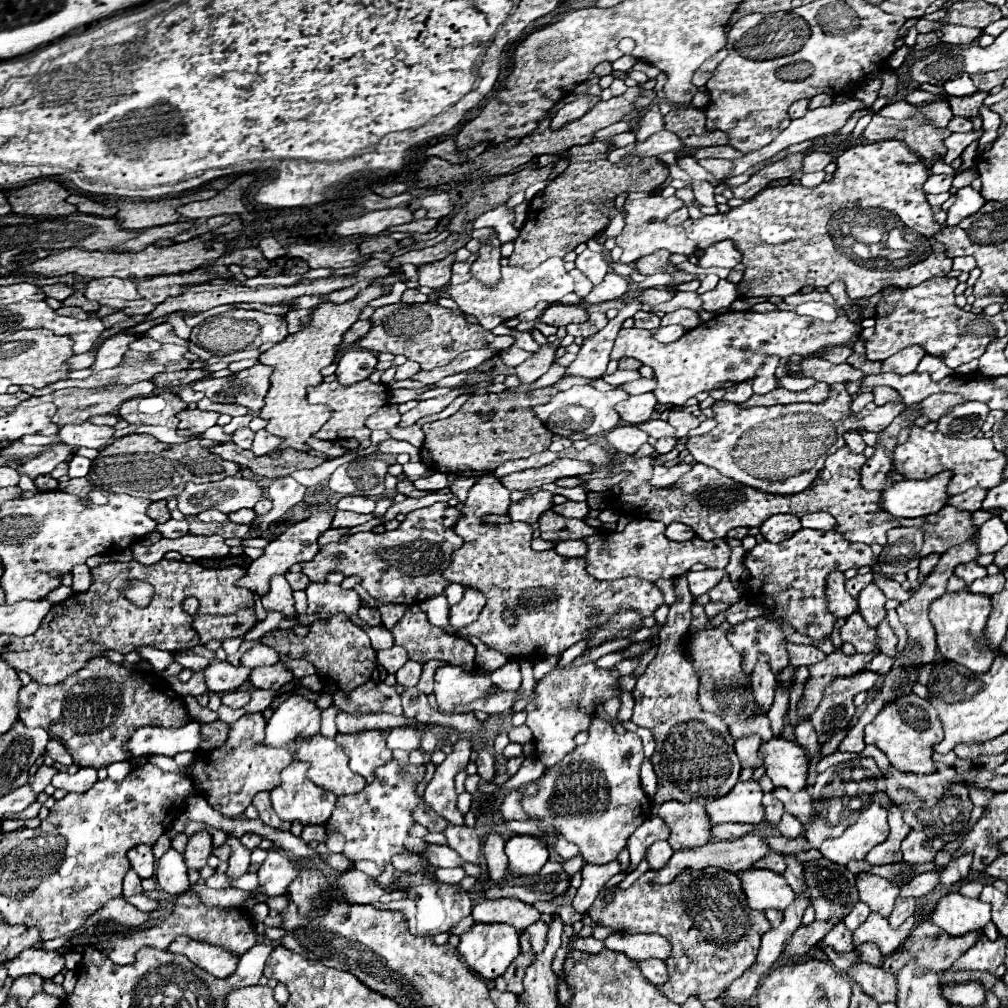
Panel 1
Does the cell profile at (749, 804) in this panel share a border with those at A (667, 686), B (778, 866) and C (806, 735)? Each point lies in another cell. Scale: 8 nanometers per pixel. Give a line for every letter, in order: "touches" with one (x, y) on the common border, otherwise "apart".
A: touches (727, 792)
B: apart
C: apart

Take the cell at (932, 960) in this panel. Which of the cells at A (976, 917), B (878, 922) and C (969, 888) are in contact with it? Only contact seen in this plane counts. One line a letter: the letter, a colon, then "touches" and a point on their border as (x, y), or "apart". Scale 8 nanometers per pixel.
A: touches (949, 933)
B: touches (902, 943)
C: apart

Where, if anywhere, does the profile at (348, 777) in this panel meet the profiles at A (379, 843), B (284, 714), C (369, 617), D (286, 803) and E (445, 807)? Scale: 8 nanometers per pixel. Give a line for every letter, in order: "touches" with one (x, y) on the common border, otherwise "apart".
A: touches (352, 793)
B: touches (294, 742)
C: apart
D: touches (323, 787)
E: apart

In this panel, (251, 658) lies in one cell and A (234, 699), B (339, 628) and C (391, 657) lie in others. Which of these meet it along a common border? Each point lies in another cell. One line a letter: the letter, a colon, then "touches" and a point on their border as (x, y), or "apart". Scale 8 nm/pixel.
A: apart
B: touches (272, 647)
C: apart

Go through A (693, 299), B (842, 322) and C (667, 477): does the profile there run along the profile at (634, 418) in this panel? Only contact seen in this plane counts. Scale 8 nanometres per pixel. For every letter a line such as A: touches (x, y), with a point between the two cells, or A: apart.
A: apart
B: touches (656, 397)
C: apart

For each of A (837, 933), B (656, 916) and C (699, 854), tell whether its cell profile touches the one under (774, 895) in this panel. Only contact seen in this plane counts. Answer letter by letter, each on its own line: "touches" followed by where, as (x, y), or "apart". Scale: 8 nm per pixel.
A: apart
B: touches (745, 894)
C: touches (744, 870)

